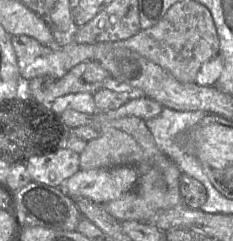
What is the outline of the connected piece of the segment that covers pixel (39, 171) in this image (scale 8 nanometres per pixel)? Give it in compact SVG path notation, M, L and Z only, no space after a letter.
M61 147L51 154L30 157L26 169L32 181L59 187L80 170L80 156Z

